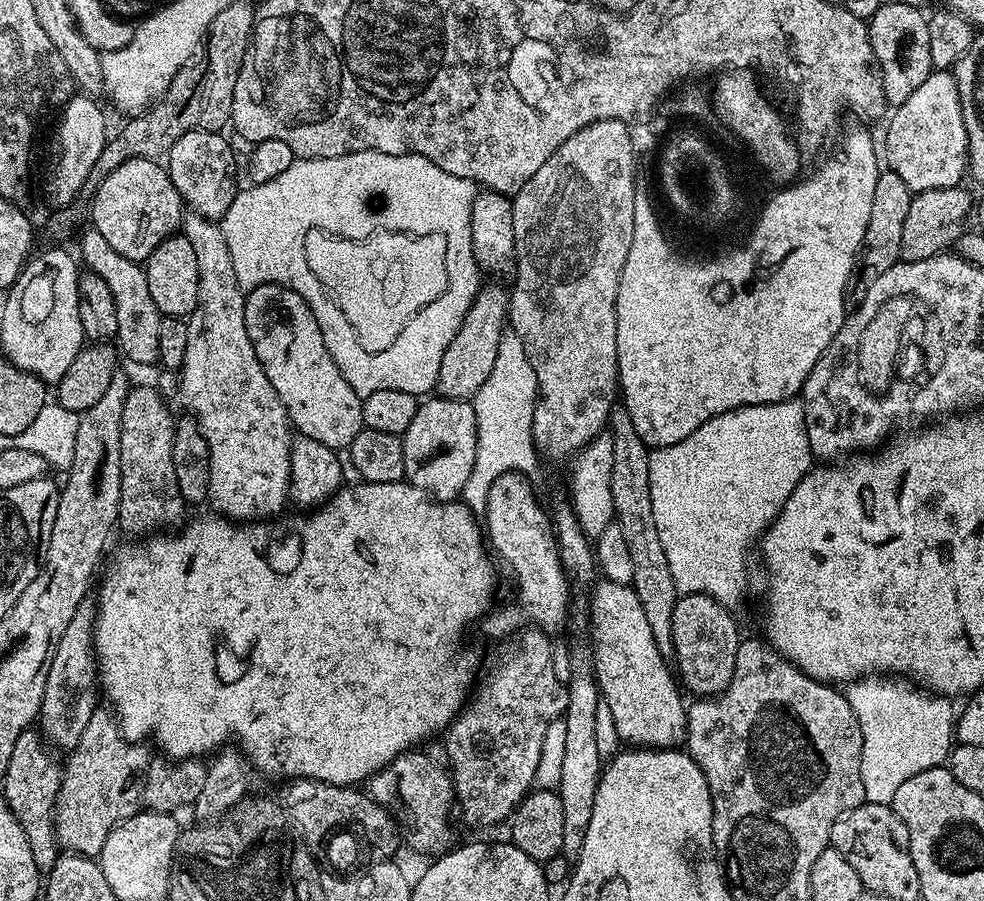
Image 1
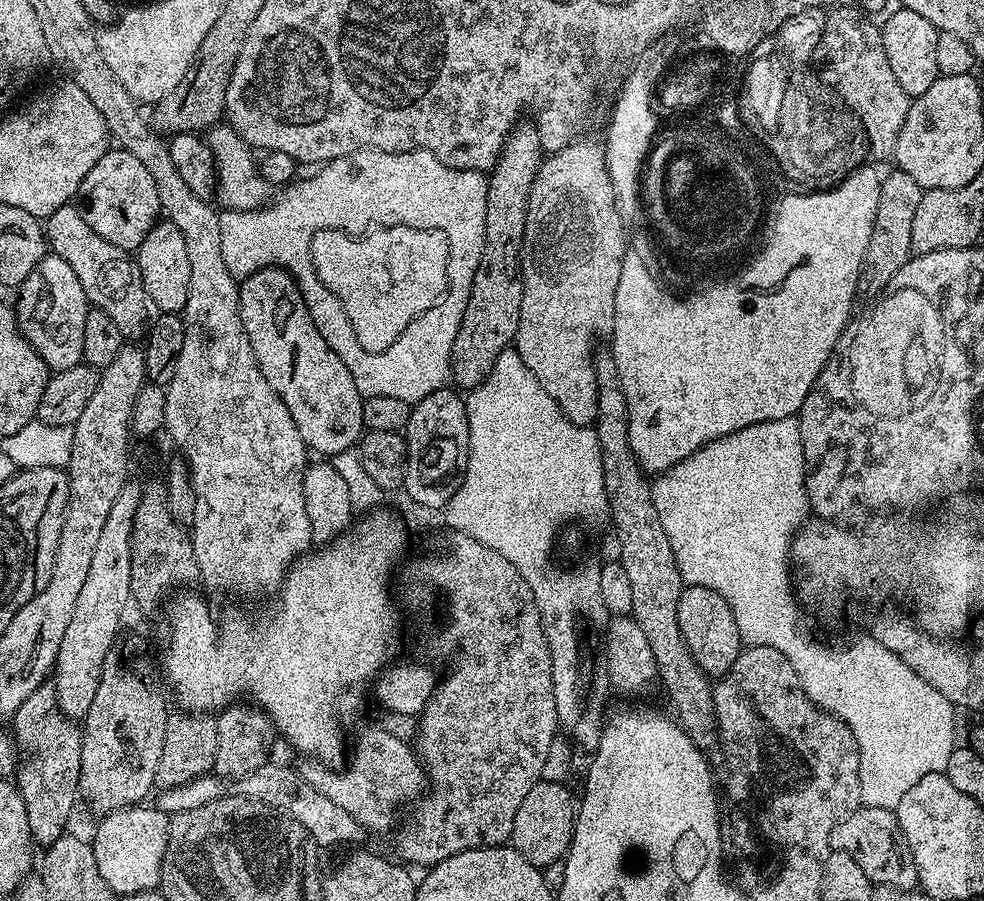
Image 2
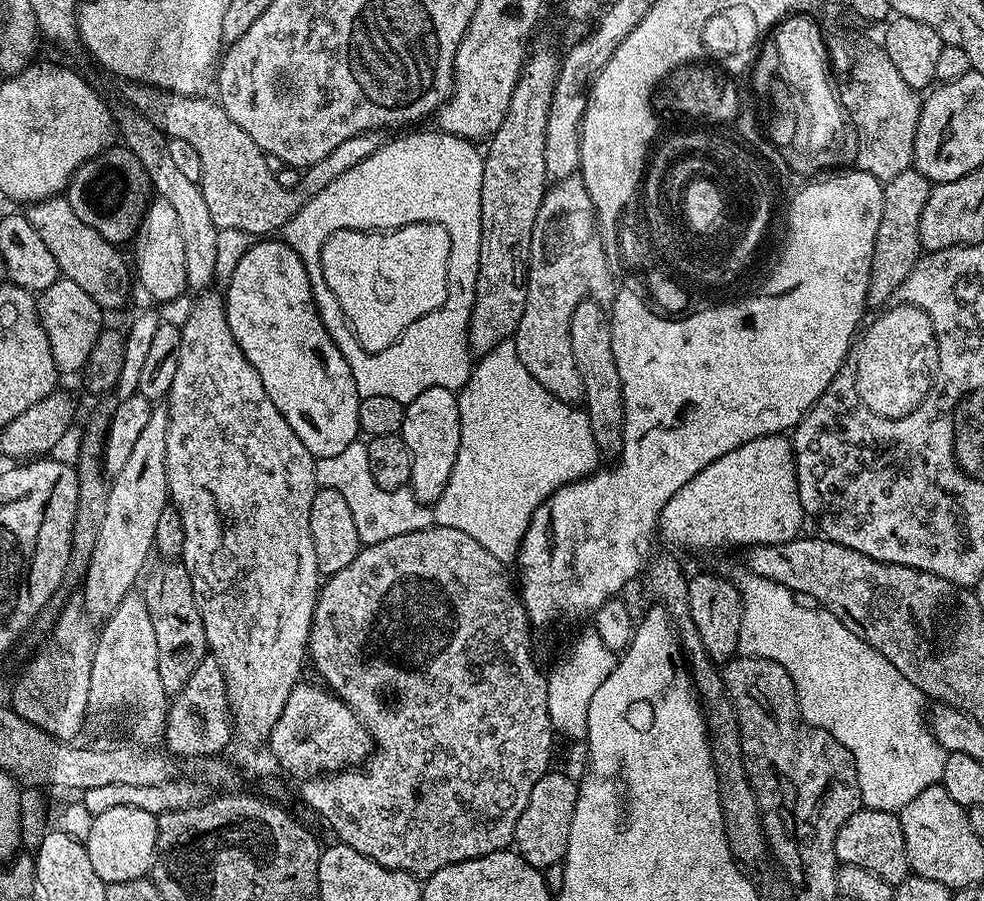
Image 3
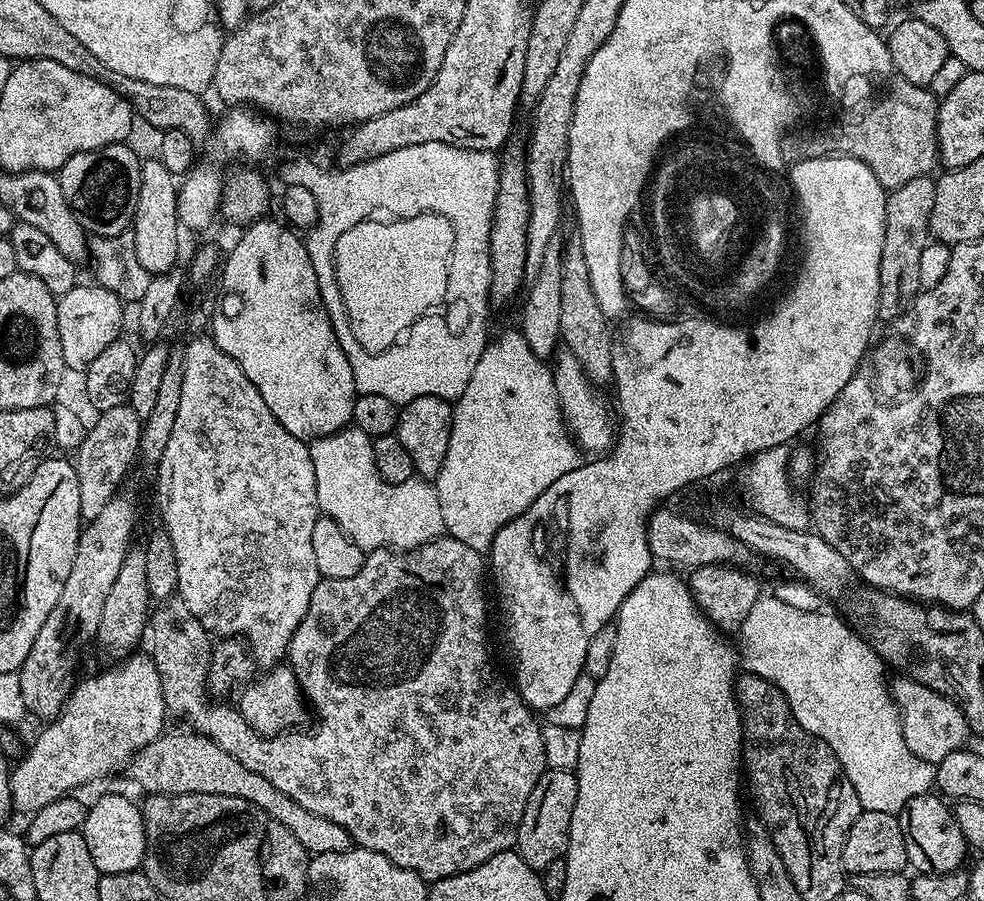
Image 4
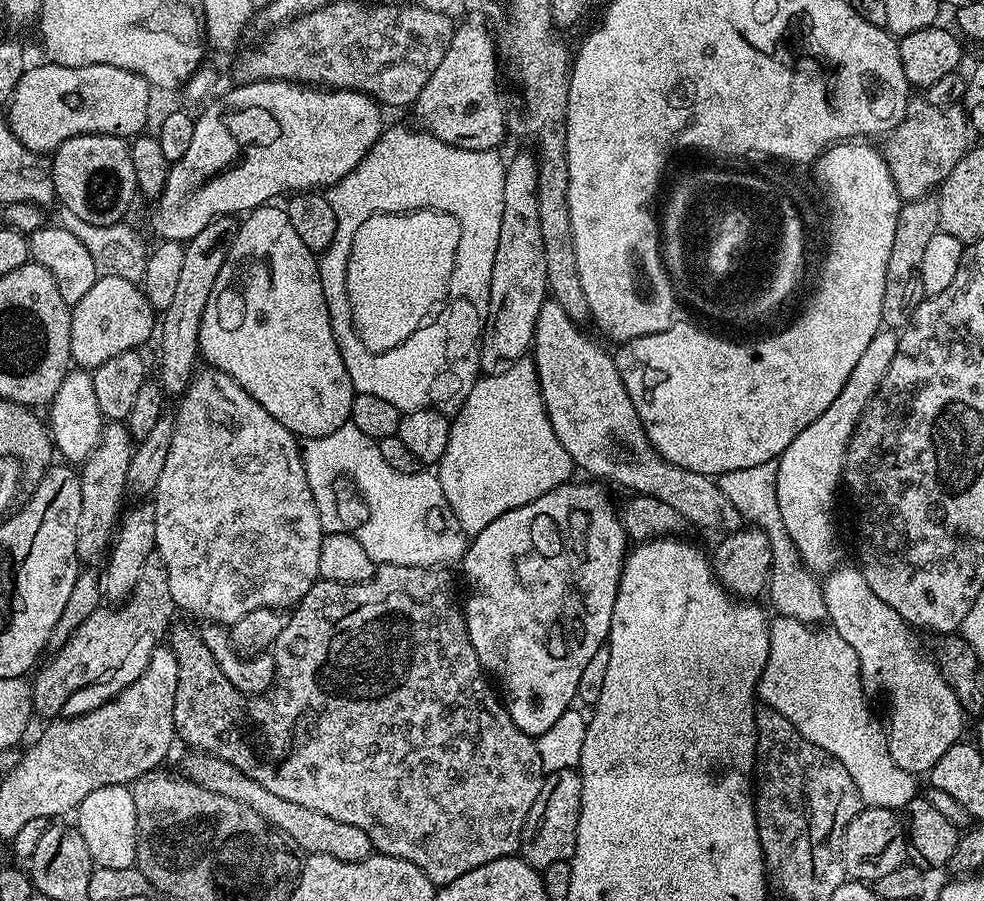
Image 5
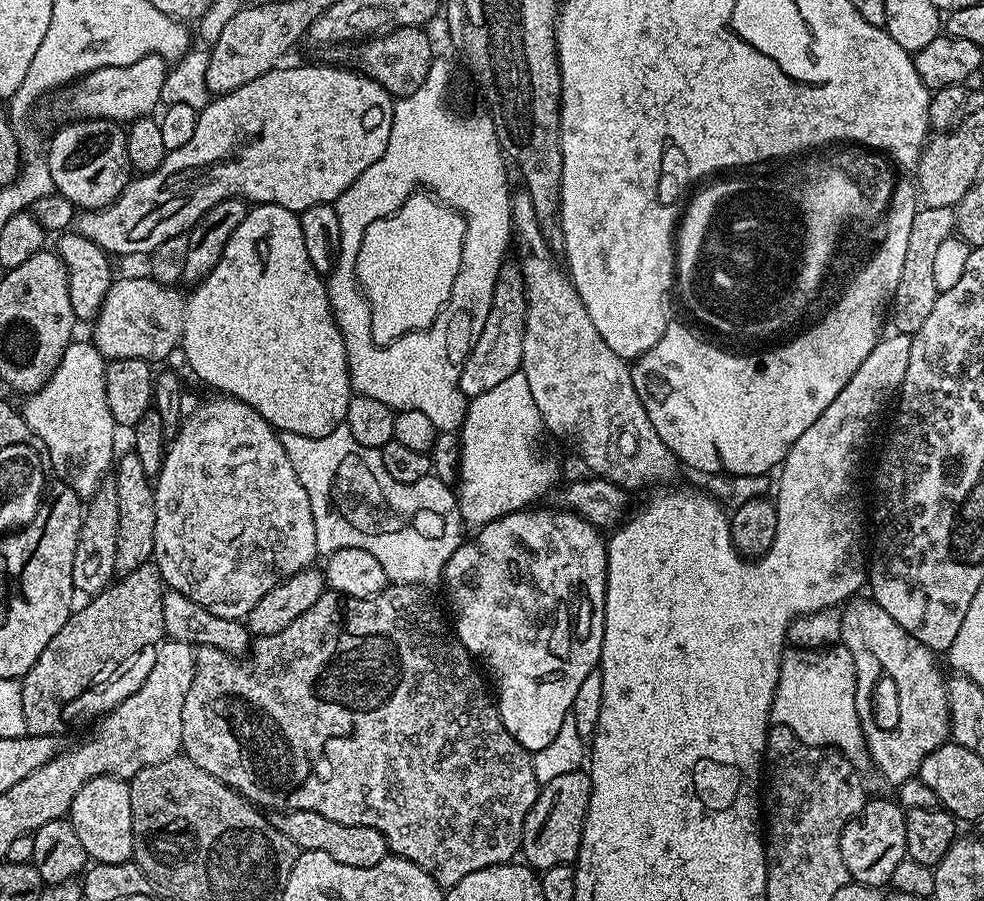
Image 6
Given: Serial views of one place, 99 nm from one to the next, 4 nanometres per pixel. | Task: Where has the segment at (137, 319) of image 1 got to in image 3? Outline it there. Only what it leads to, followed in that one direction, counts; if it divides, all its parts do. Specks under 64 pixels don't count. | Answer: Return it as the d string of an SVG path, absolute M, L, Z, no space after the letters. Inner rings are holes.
M67 195L51 196L33 203L26 215L30 226L34 226L42 242L46 242L50 254L54 254L54 262L58 262L63 279L82 286L82 290L86 290L86 294L94 298L101 310L120 308L127 302L130 268L129 265L128 268L124 265L124 260L120 257L121 249L102 238L102 234L98 234L94 226L86 226L86 222L82 222L82 218L74 214Z

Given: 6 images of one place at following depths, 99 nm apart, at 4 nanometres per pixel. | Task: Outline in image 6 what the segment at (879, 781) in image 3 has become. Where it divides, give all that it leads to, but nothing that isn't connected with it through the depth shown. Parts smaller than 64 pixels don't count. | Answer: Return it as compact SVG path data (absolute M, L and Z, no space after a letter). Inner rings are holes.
M843 646L822 648L797 648L785 651L780 667L778 686L774 690L772 703L772 724L786 726L803 744L813 744L819 748L835 748L858 770L869 767L868 746L864 743L864 727L860 724L856 709L856 686L858 677L854 658L850 650Z

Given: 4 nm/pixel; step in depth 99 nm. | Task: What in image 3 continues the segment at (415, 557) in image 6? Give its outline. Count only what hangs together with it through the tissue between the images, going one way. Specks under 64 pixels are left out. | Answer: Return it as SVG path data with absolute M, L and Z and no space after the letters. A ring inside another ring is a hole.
M357 442L334 454L334 458L316 460L316 482L320 488L333 488L346 498L361 545L386 542L386 538L398 538L398 534L433 527L432 508L418 502L412 491L408 488L382 490L382 486L374 482L374 474L370 474L367 443Z

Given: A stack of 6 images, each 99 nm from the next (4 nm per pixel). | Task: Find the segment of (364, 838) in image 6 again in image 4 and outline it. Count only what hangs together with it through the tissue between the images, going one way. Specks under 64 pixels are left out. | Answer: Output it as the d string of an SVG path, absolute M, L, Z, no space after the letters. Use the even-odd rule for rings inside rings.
M162 734L157 740L150 742L150 746L146 746L137 756L133 756L132 763L127 765L126 772L132 775L132 780L138 787L145 788L145 793L153 796L222 794L234 798L246 798L246 802L258 806L266 814L270 814L270 818L274 818L274 822L282 822L282 826L286 826L288 836L292 840L302 842L304 849L312 856L331 852L347 852L349 848L353 847L354 841L351 834L342 826L338 826L338 822L330 822L330 818L322 818L322 814L314 814L314 810L306 810L306 806L298 806L298 802L294 802L294 798L282 794L282 790L278 790L272 783L266 782L266 778L262 778L262 774L254 774L254 770L242 766L242 762L238 762L238 758L234 758L234 754L226 754L226 750L222 750L222 746L218 746L218 742L195 734L168 735Z

